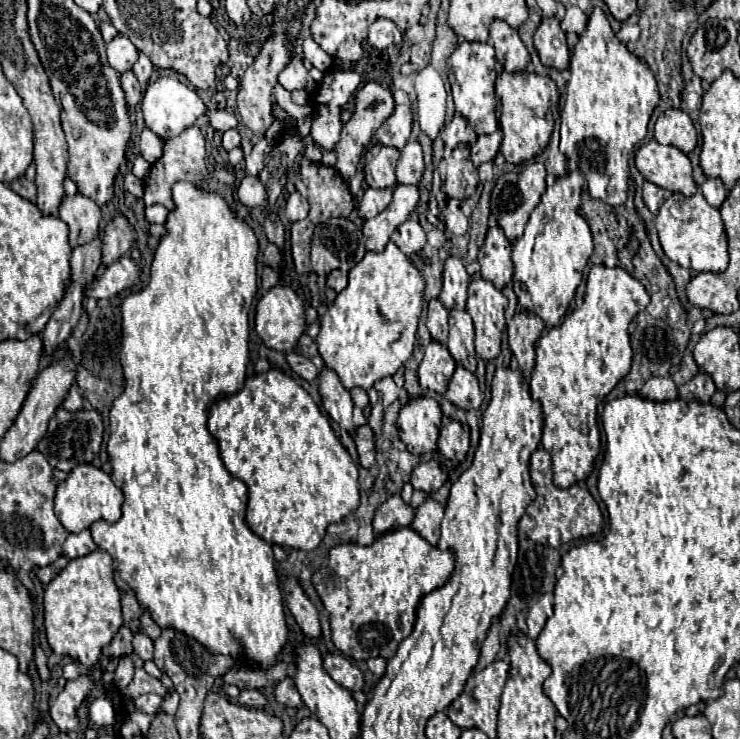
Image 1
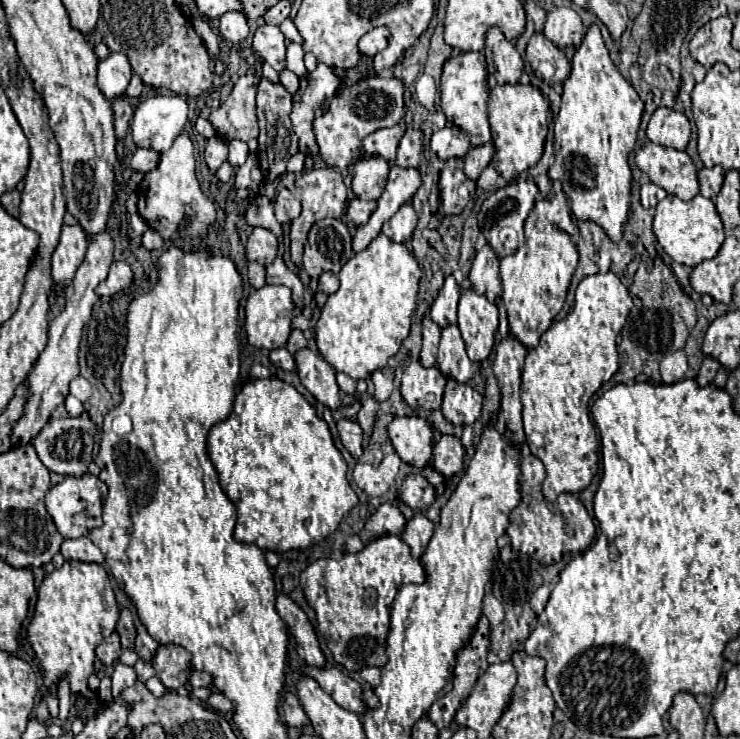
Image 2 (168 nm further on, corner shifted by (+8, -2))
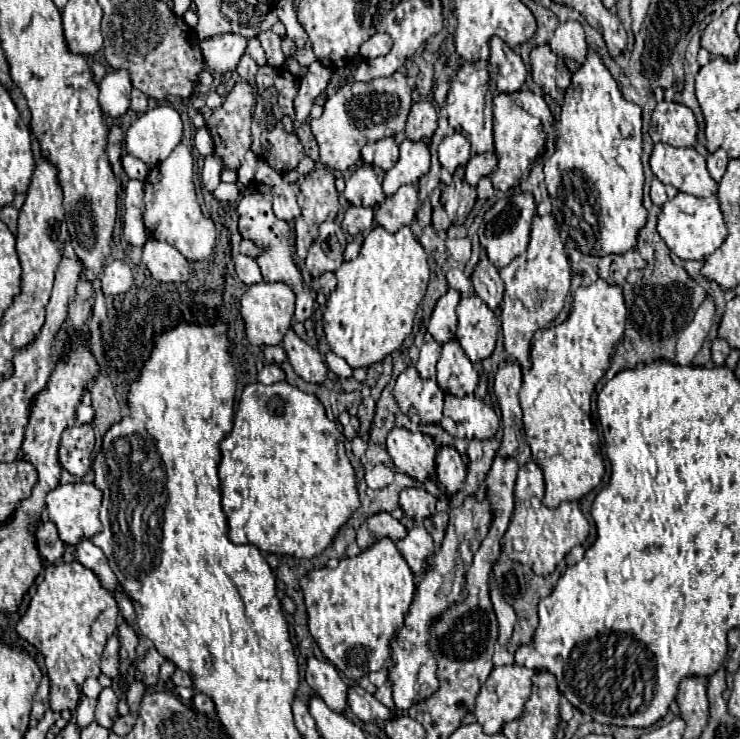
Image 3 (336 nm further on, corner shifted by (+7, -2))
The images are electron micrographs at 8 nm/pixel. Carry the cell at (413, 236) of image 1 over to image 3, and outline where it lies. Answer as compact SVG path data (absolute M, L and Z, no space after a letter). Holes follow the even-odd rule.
M401 185L401 189L397 189L397 193L393 193L393 197L387 197L375 209L375 221L389 233L395 233L399 227L411 225L417 209L419 209L417 187Z

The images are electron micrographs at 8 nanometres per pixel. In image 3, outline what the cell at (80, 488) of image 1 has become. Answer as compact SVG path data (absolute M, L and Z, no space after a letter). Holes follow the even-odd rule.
M69 483L59 485L47 495L47 513L49 519L57 525L59 537L67 545L77 545L83 539L91 539L95 533L101 531L99 521L99 507L101 507L101 491L93 483Z

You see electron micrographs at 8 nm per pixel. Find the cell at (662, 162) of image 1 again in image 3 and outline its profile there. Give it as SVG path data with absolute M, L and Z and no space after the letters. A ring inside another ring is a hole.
M657 143L651 155L651 169L665 185L673 185L695 197L715 195L719 187L705 167L705 157L695 149L677 149Z

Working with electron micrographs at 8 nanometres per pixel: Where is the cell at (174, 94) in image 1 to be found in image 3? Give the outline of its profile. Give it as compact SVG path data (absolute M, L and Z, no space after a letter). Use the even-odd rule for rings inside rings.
M157 105L145 111L129 127L125 137L127 153L147 165L157 165L169 157L183 137L183 121L169 105Z

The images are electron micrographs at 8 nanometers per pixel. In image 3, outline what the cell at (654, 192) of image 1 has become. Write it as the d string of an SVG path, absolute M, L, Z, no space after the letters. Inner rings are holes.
M653 179L653 183L651 183L651 201L653 201L655 205L659 205L659 207L667 201L665 185L663 185L659 179Z

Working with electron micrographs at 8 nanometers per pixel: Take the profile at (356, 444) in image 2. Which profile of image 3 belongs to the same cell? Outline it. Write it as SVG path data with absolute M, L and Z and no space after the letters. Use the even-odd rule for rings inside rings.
M345 411L345 413L339 415L339 421L341 421L341 425L343 425L343 435L351 441L351 439L357 435L357 431L359 431L359 419L353 417L353 415L349 415L349 413Z

